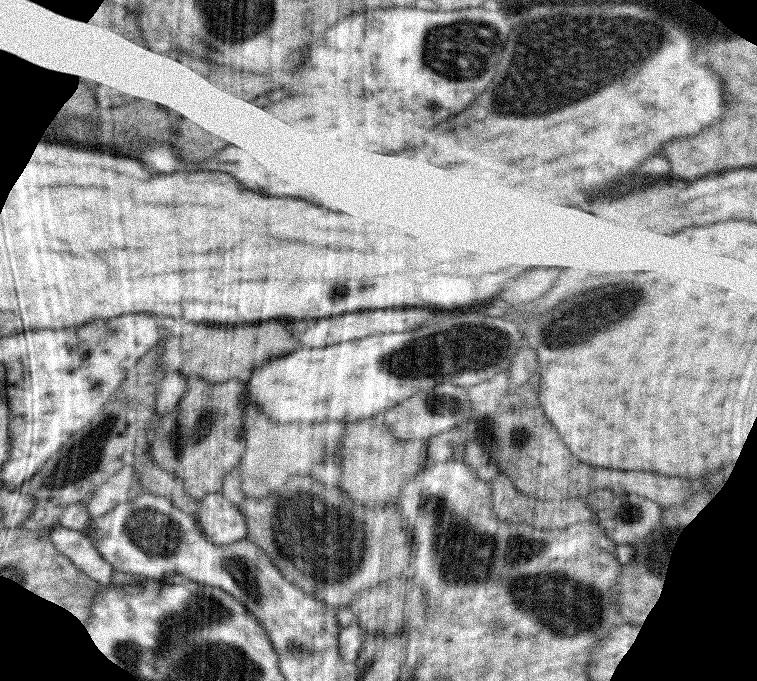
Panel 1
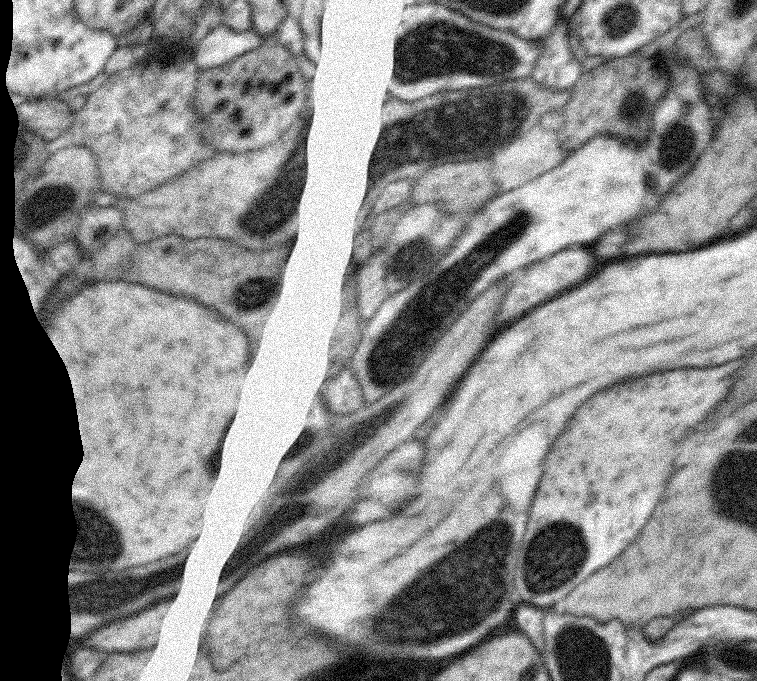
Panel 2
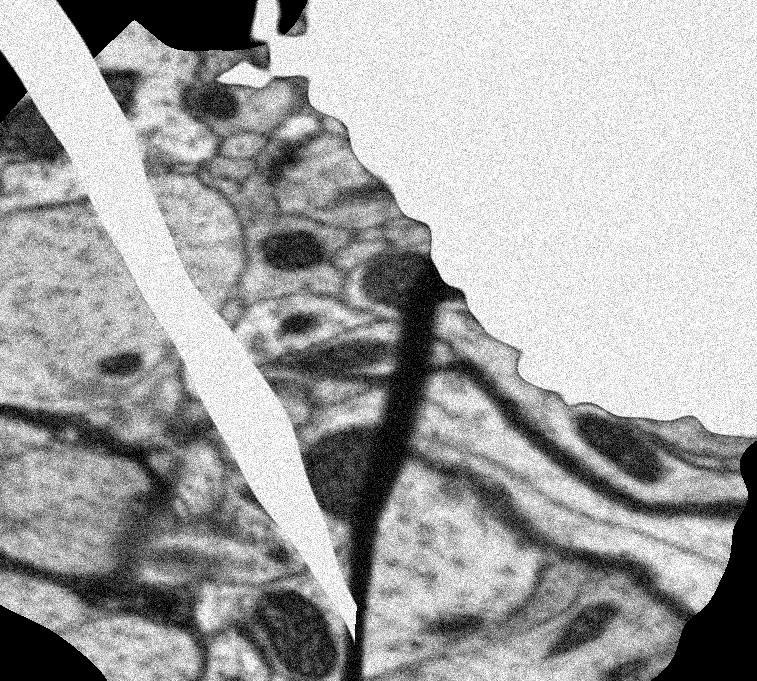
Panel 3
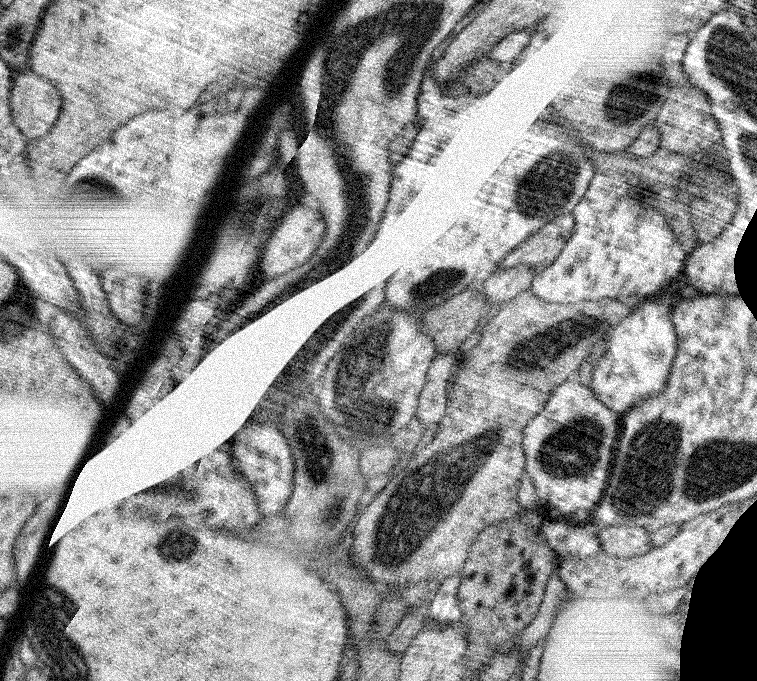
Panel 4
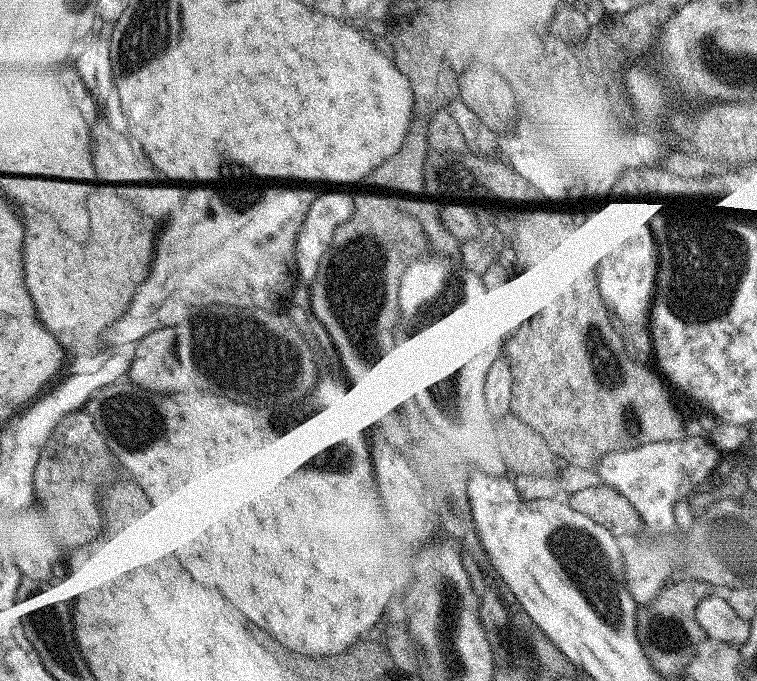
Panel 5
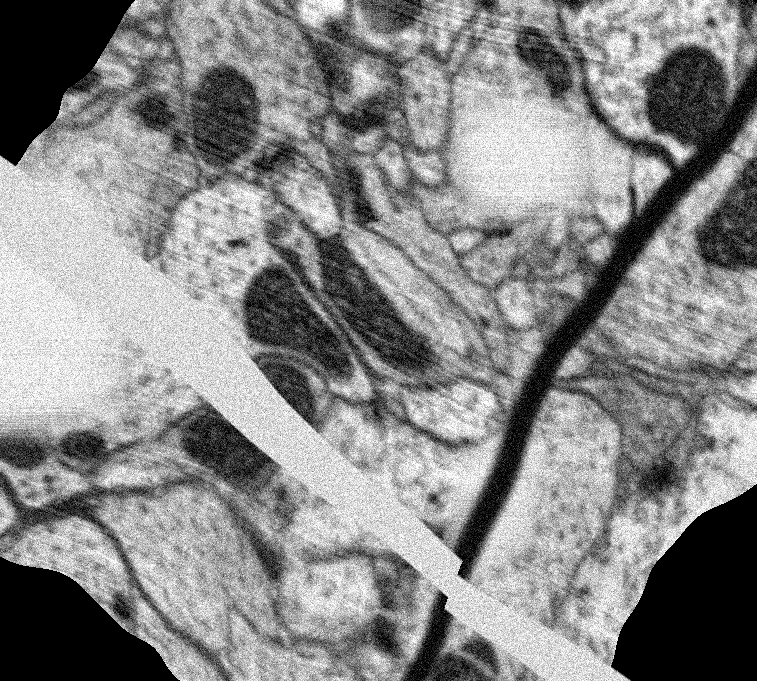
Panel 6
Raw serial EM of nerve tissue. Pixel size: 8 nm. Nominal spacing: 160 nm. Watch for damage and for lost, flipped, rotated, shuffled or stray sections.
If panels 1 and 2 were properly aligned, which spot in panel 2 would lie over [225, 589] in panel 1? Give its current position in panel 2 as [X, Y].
[527, 37]

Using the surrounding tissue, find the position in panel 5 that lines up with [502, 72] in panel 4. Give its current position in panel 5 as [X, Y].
[573, 636]

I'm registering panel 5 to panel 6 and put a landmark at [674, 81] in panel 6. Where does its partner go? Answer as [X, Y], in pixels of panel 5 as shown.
[696, 288]

